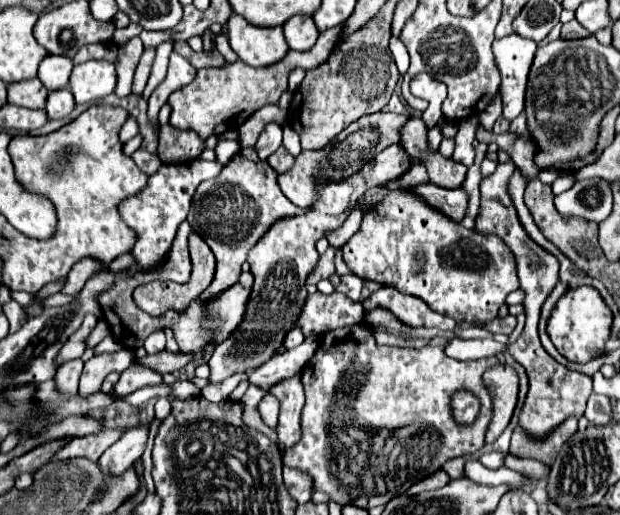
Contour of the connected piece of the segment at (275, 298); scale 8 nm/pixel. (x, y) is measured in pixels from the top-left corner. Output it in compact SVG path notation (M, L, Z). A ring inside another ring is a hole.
M399 143L391 145L385 151L381 151L371 163L367 163L359 173L349 177L347 181L321 187L319 199L313 203L313 209L309 213L277 221L257 241L257 245L251 249L249 259L247 259L251 265L255 283L253 283L251 297L245 307L245 317L239 323L239 327L223 343L215 347L215 353L209 359L209 367L211 367L209 383L221 383L223 379L235 373L253 371L265 361L269 361L271 355L277 353L277 349L283 345L285 335L297 325L299 313L303 311L303 305L307 303L309 293L307 293L305 281L313 273L319 261L315 243L323 238L325 231L331 231L343 225L343 221L355 209L359 197L367 189L399 179L403 173L409 171L409 167L411 167L411 157L403 153L403 147Z

